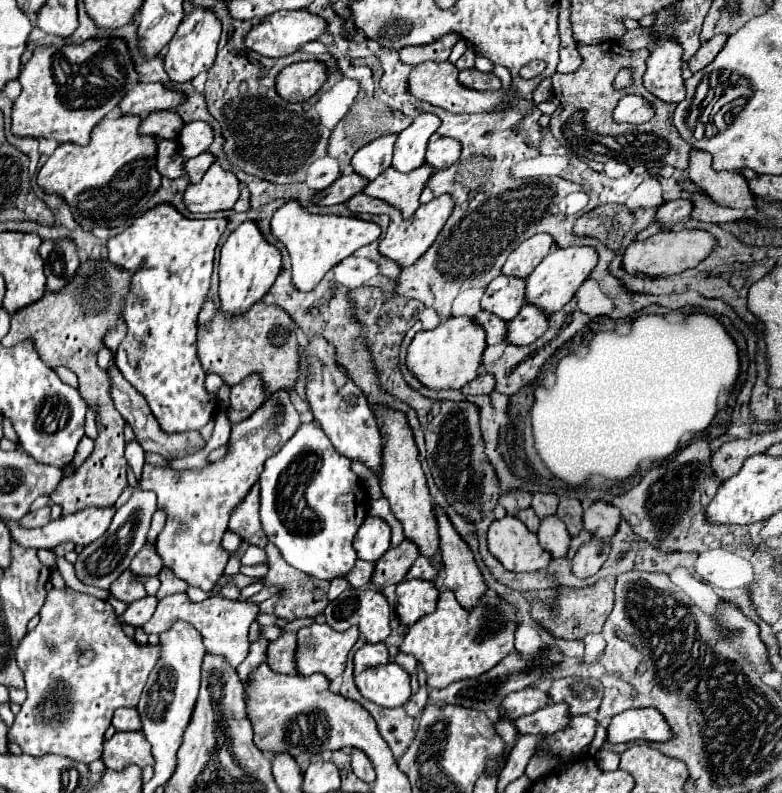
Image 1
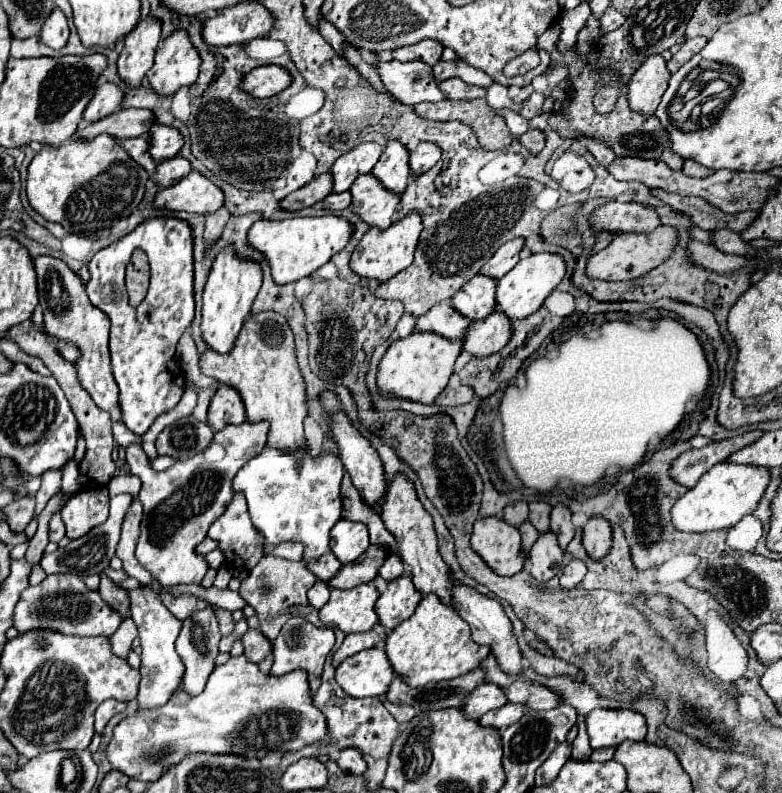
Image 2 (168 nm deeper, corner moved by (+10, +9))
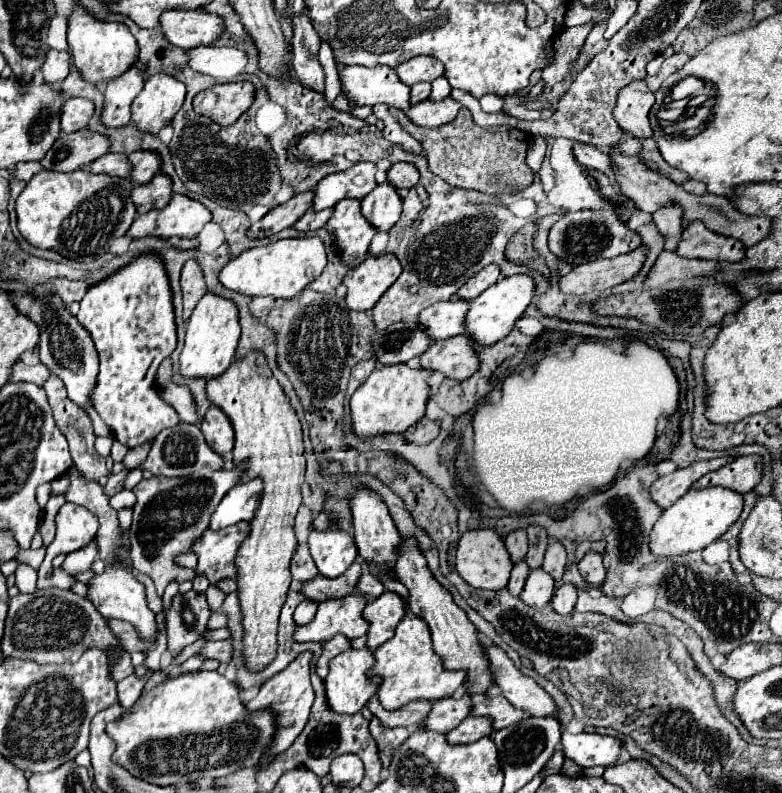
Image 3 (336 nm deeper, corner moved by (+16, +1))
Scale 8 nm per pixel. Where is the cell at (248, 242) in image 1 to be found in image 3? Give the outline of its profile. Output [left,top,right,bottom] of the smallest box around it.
[180,291,240,377]

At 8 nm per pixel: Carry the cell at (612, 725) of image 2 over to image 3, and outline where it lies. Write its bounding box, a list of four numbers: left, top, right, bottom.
[562,733,622,767]

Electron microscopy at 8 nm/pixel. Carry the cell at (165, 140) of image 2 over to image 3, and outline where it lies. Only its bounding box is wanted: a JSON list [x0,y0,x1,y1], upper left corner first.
[128,151,162,183]

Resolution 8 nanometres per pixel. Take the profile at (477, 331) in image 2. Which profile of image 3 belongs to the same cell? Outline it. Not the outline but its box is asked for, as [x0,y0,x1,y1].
[420,335,480,381]

